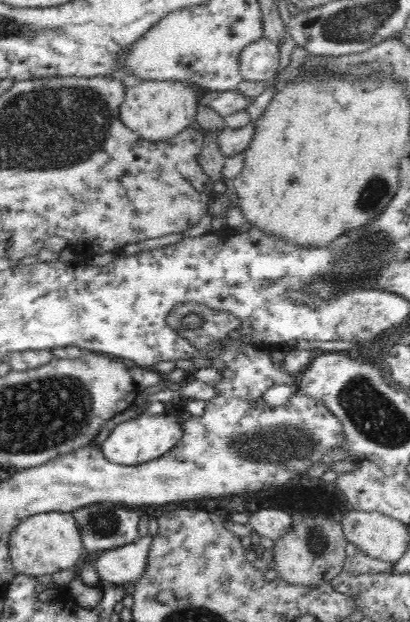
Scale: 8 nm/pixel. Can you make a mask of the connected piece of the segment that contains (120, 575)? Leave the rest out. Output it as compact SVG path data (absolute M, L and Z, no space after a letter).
M117 547L102 550L94 566L100 580L125 585L138 581L148 567L148 547Z

